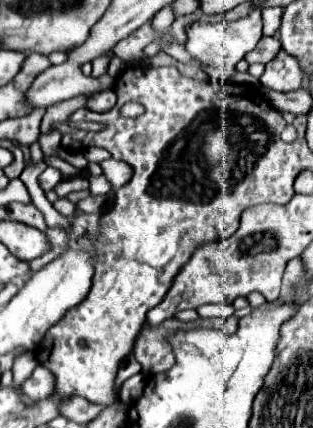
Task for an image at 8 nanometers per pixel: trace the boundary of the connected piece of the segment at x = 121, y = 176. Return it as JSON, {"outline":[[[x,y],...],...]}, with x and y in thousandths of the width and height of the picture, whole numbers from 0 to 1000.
{"outline":[[[348,374],[348,379],[329,379],[323,388],[335,393],[335,402],[342,402],[342,421],[348,421],[348,430],[361,435],[361,444],[399,435],[399,430],[419,421],[425,397],[419,397],[419,388],[399,383],[399,379]]]}

